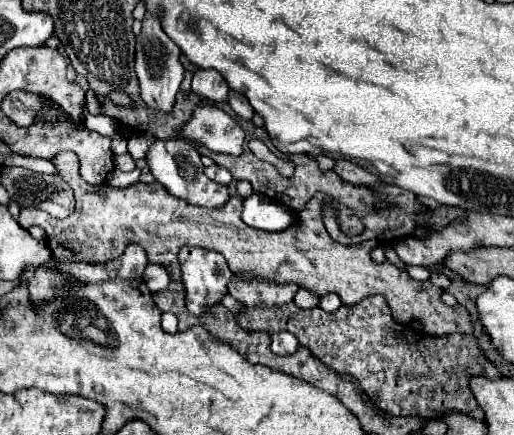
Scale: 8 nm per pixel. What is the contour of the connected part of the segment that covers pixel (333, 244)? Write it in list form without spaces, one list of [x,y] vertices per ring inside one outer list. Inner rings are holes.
[[[58,152],[52,158],[52,164],[56,166],[58,176],[62,180],[66,180],[74,192],[74,198],[76,198],[74,212],[64,220],[56,220],[46,210],[22,206],[18,222],[22,228],[30,228],[30,226],[38,224],[46,230],[46,244],[52,250],[52,254],[54,254],[52,258],[56,262],[104,264],[112,258],[118,258],[126,250],[128,244],[140,244],[146,250],[150,264],[164,266],[166,272],[170,274],[170,280],[182,280],[182,272],[180,272],[180,264],[178,264],[178,252],[182,246],[198,246],[198,248],[216,250],[216,252],[224,254],[230,270],[236,276],[242,276],[246,280],[268,280],[268,282],[276,282],[276,284],[294,282],[300,288],[314,292],[316,296],[336,292],[344,306],[354,306],[354,304],[362,302],[364,298],[368,298],[370,294],[382,294],[388,300],[388,306],[390,306],[396,322],[408,324],[412,320],[420,320],[424,326],[424,332],[428,332],[430,336],[446,336],[446,334],[454,334],[454,332],[462,332],[462,334],[472,332],[472,322],[470,322],[468,310],[460,304],[456,304],[456,306],[444,304],[440,300],[442,290],[438,290],[430,280],[428,282],[416,282],[408,276],[406,270],[400,270],[398,266],[394,266],[390,262],[376,264],[370,258],[370,252],[376,246],[374,240],[366,240],[366,242],[354,244],[354,246],[344,246],[344,244],[330,238],[330,234],[324,228],[324,222],[314,222],[314,224],[306,226],[306,234],[304,234],[298,228],[300,214],[298,214],[298,222],[294,226],[290,226],[288,230],[264,232],[258,228],[250,228],[242,222],[240,214],[242,214],[243,204],[241,204],[240,197],[232,196],[230,202],[222,210],[198,210],[198,206],[186,206],[186,202],[178,202],[178,198],[170,198],[170,194],[166,194],[166,190],[162,190],[162,186],[158,186],[158,182],[132,184],[128,188],[114,188],[114,190],[110,190],[108,204],[104,206],[104,184],[88,184],[86,180],[82,180],[82,176],[78,174],[78,160],[74,158],[74,152]]]

